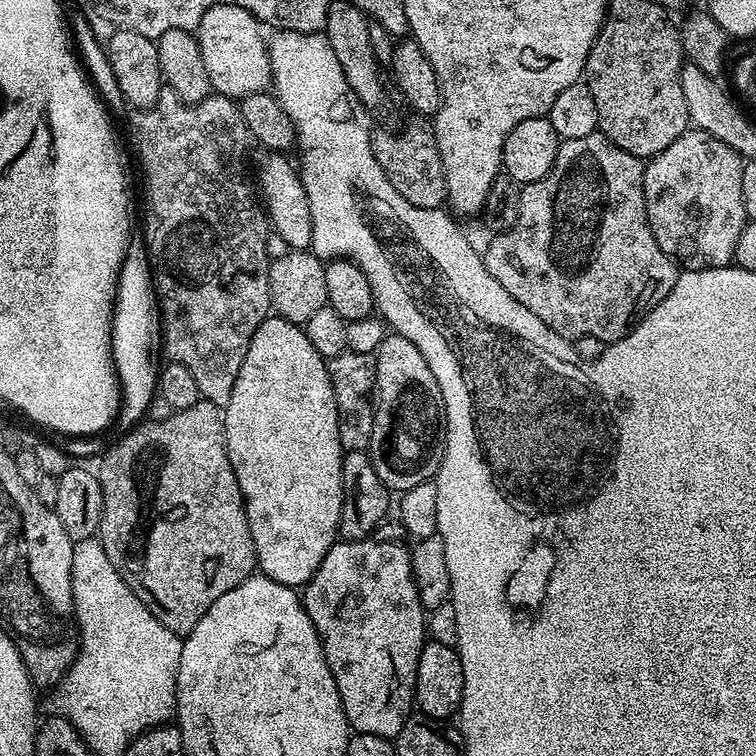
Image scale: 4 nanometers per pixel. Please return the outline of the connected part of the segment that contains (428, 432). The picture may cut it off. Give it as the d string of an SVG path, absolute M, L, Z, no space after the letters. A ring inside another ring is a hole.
M385 335L374 355L374 434L367 454L374 462L374 470L378 470L378 478L382 478L389 490L399 494L435 477L444 457L448 423L438 378L434 378L430 366L426 366L426 358L422 358L422 350L410 338Z

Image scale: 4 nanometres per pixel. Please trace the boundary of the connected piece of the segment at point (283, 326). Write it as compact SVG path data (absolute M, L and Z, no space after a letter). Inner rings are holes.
M270 314L254 330L250 350L242 358L234 394L223 409L226 450L230 466L244 495L250 534L256 551L256 562L263 575L282 582L282 586L303 589L308 579L322 566L322 558L337 543L340 515L344 505L342 462L344 447L338 438L338 406L330 382L328 360L310 342L301 325Z

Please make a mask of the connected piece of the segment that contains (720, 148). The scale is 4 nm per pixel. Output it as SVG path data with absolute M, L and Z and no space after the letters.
M689 130L674 138L666 150L644 164L644 201L650 230L671 260L684 270L726 268L733 263L734 246L742 234L748 215L742 202L742 170L745 161L726 142L699 130Z

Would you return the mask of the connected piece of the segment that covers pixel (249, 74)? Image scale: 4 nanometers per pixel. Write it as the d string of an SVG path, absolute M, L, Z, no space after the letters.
M221 2L206 14L194 30L198 46L202 50L202 66L210 74L213 93L233 98L269 91L272 83L272 67L268 57L268 40L265 29L249 8Z

